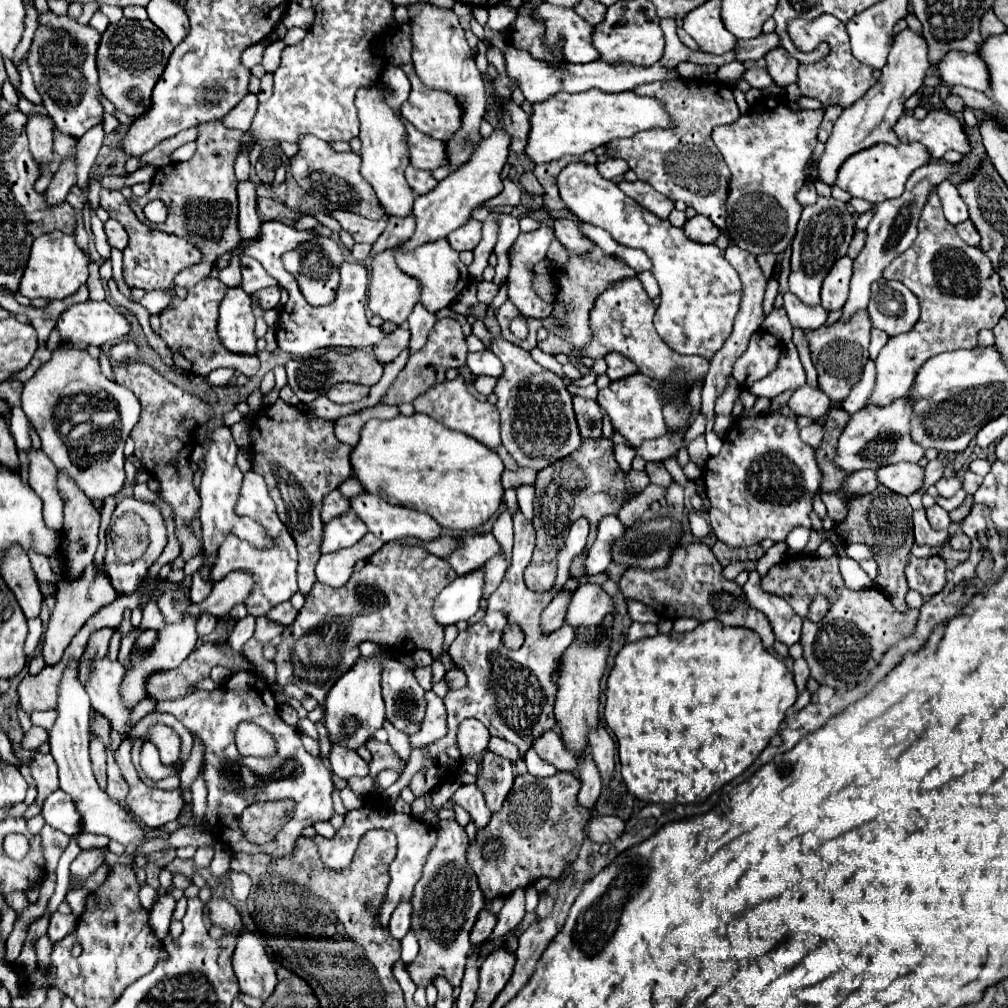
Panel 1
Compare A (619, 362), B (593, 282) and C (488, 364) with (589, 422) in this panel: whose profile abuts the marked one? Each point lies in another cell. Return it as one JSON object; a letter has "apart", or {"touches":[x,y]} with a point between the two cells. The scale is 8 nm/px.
{"A":"apart","B":"apart","C":"apart"}

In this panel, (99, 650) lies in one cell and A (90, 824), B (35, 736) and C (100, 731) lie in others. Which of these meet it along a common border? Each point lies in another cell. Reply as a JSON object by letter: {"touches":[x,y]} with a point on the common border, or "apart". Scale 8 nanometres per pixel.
{"A":{"touches":[79,671]},"B":"apart","C":"apart"}

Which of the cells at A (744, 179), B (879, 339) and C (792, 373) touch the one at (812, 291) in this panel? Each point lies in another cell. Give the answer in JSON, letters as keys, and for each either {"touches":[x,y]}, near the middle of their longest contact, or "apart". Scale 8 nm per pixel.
{"A":{"touches":[796,227]},"B":"apart","C":"apart"}

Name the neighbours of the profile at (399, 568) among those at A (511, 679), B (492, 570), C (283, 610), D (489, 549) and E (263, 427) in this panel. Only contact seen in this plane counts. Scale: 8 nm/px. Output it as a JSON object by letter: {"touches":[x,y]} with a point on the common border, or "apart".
{"A":{"touches":[451,658]},"B":"apart","C":{"touches":[294,621]},"D":{"touches":[452,566]},"E":{"touches":[311,589]}}

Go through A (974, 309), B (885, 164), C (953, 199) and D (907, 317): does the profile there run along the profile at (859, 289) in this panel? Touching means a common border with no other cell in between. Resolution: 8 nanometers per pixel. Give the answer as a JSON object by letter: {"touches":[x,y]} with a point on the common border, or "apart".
{"A":{"touches":[916,234]},"B":{"touches":[904,185]},"C":{"touches":[941,183]},"D":{"touches":[870,291]}}

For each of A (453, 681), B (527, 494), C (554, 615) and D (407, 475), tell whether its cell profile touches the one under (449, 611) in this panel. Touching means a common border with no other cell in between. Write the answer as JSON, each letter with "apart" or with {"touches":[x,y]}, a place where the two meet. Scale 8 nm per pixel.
{"A":"apart","B":"apart","C":"apart","D":"apart"}

